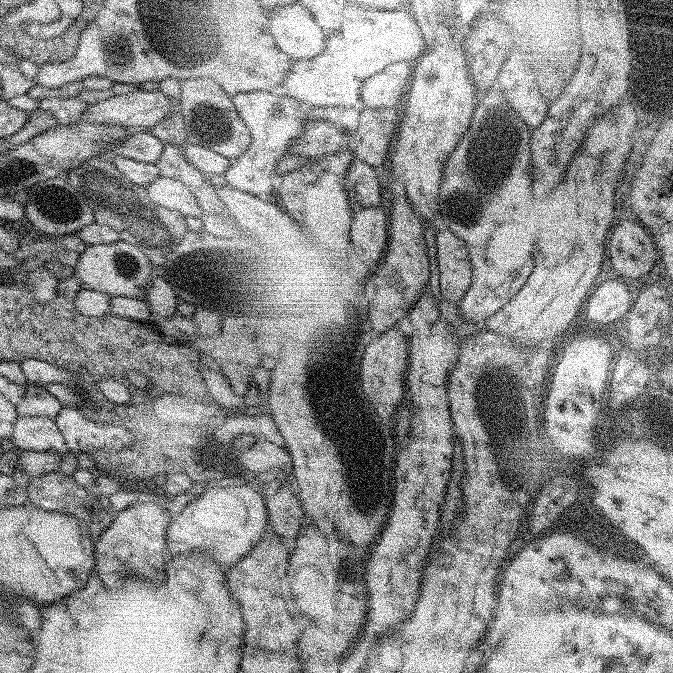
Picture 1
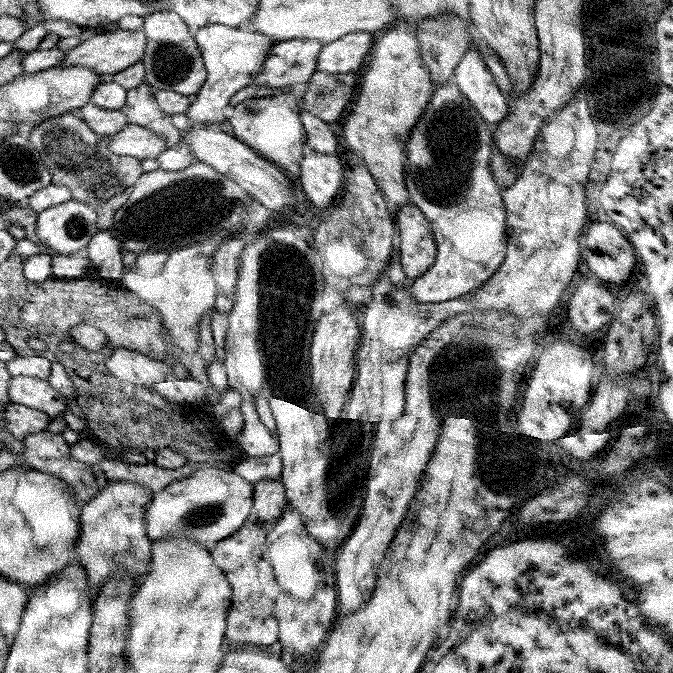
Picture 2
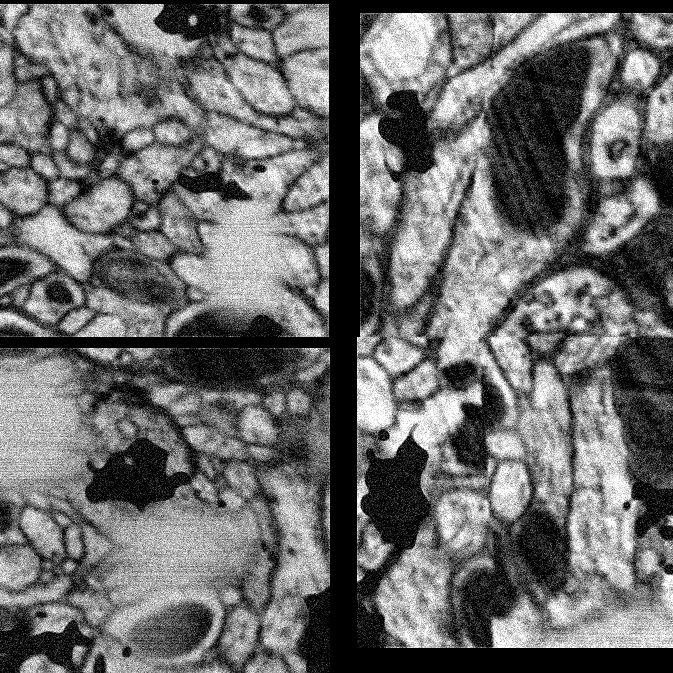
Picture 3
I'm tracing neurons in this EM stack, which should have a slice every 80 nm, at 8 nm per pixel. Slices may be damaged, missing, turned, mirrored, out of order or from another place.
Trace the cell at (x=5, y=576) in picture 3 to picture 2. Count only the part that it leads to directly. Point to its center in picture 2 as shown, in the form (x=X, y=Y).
(x=20, y=420)

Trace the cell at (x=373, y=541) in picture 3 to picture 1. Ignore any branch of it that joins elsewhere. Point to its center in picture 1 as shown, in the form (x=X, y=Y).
(x=371, y=137)

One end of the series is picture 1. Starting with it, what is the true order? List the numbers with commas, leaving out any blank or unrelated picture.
1, 2, 3

